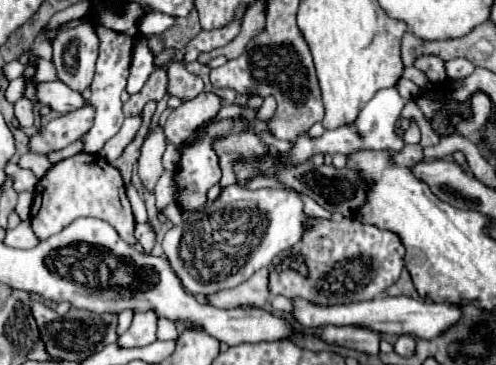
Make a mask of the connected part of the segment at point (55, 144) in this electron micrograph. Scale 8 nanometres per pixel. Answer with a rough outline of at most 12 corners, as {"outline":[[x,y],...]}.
{"outline":[[93,107],[51,119],[29,137],[29,151],[49,155],[91,129]]}

